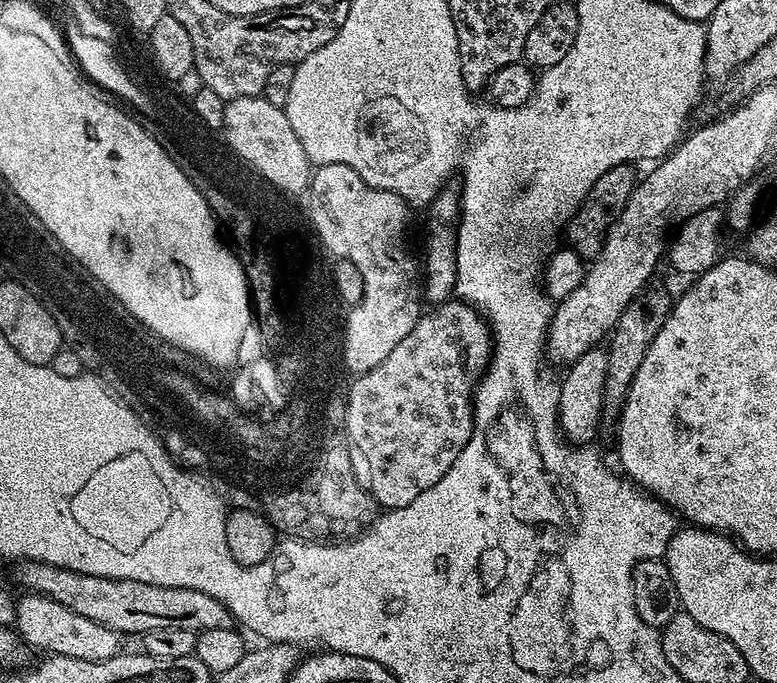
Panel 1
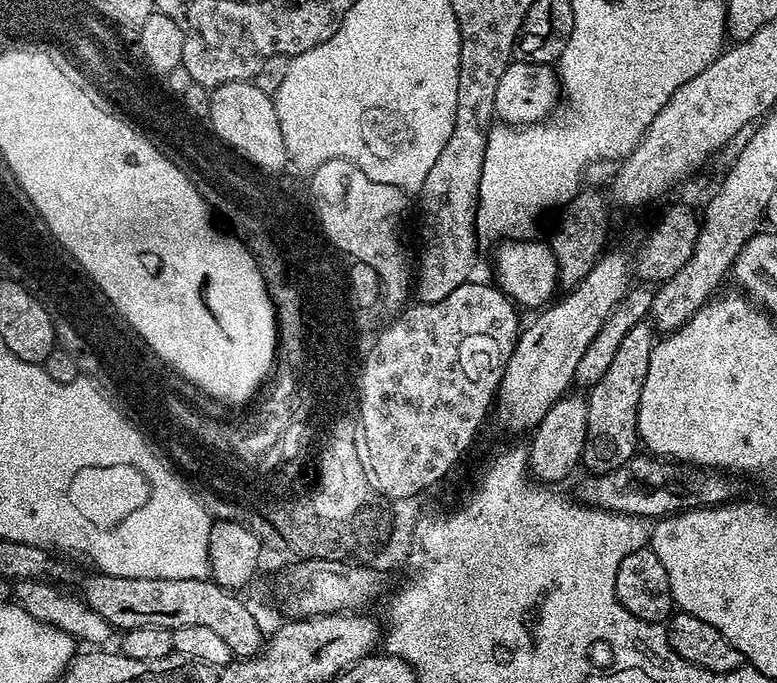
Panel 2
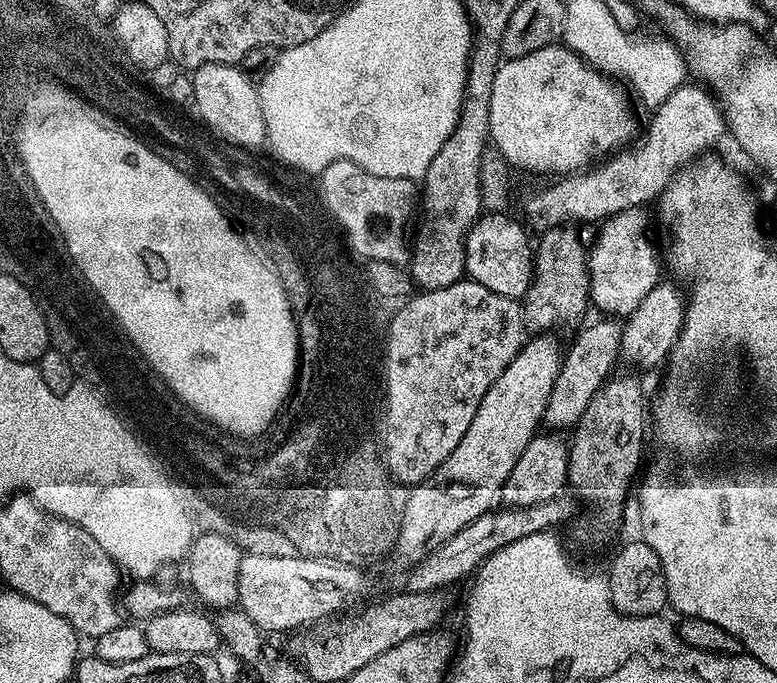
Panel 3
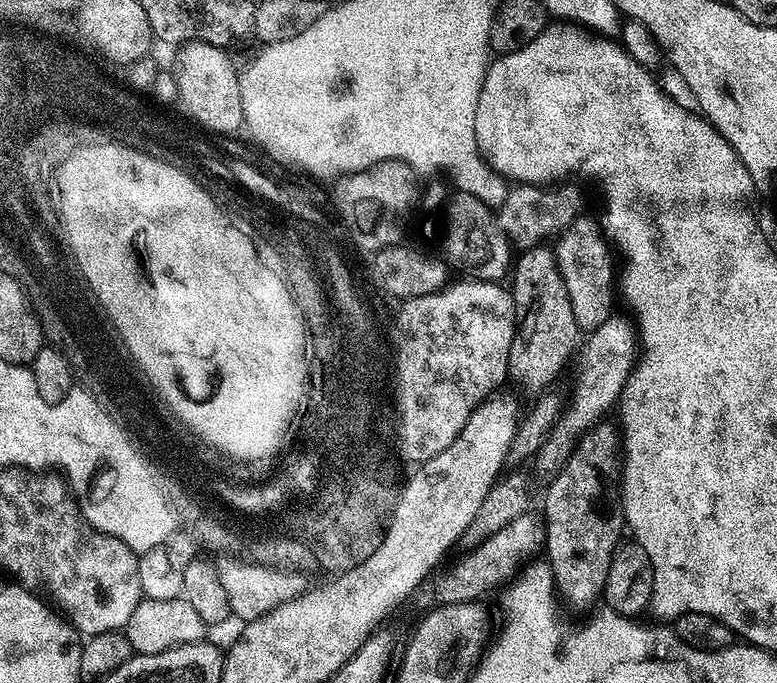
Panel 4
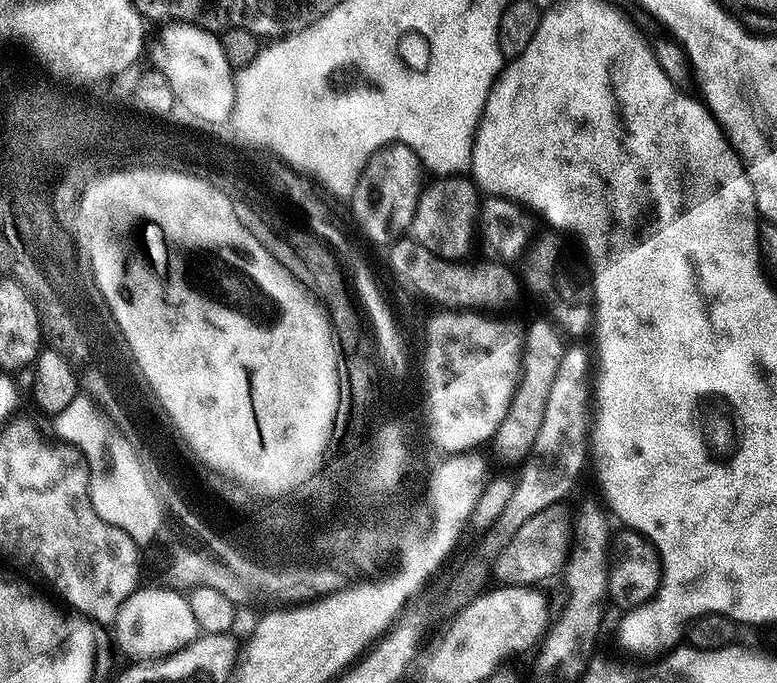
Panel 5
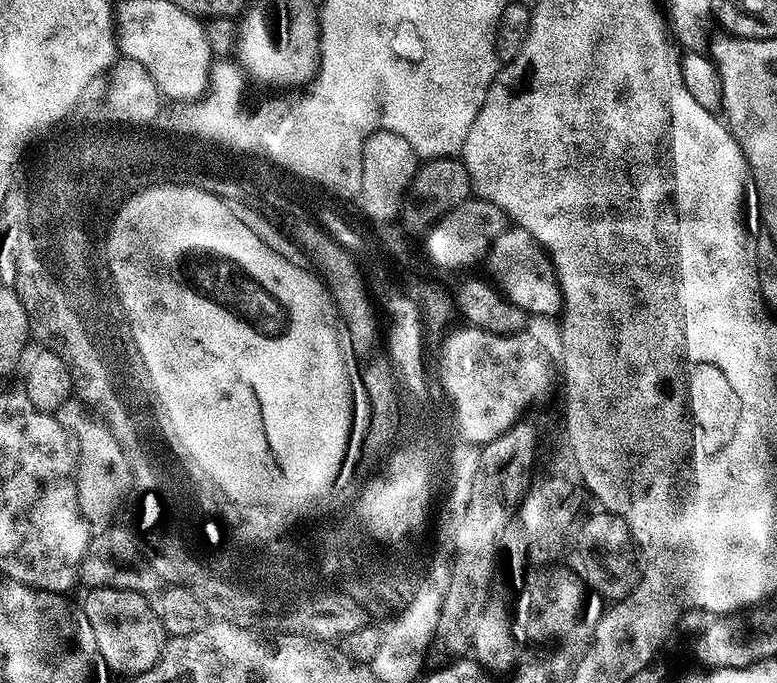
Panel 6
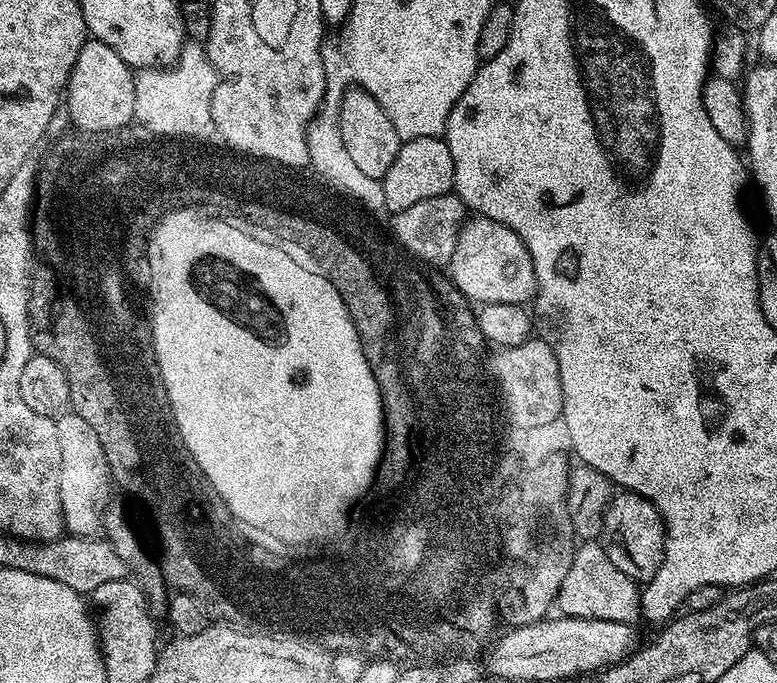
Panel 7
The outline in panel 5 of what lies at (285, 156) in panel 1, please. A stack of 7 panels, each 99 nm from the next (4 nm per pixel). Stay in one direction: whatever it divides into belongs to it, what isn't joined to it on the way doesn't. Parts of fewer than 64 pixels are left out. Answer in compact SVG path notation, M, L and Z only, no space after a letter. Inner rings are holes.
M168 22L161 28L164 29L160 32L155 67L168 80L174 96L192 108L192 115L200 112L200 116L208 116L208 120L220 120L224 112L230 115L235 102L234 65L220 45L221 37L193 24Z

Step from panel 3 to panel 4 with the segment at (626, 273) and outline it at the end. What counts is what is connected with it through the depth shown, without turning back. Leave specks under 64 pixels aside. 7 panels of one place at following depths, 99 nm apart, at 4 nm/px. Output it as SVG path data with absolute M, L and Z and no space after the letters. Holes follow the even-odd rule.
M581 214L566 226L554 240L556 265L560 268L562 282L566 282L566 294L574 310L574 322L578 322L581 333L591 334L602 322L614 315L612 308L612 288L614 292L614 272L612 276L612 256L599 219L591 220Z

